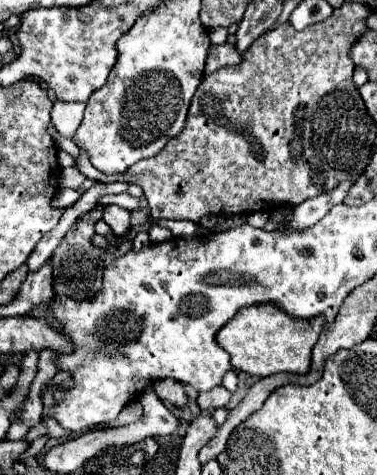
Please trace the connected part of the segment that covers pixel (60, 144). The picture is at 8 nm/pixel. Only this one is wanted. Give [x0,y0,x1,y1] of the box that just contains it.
[54,133,78,157]

